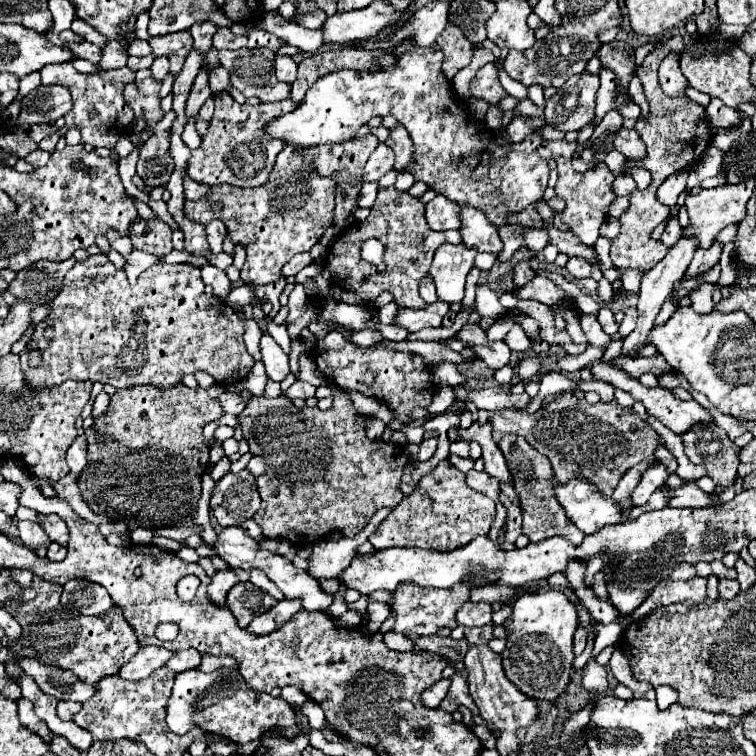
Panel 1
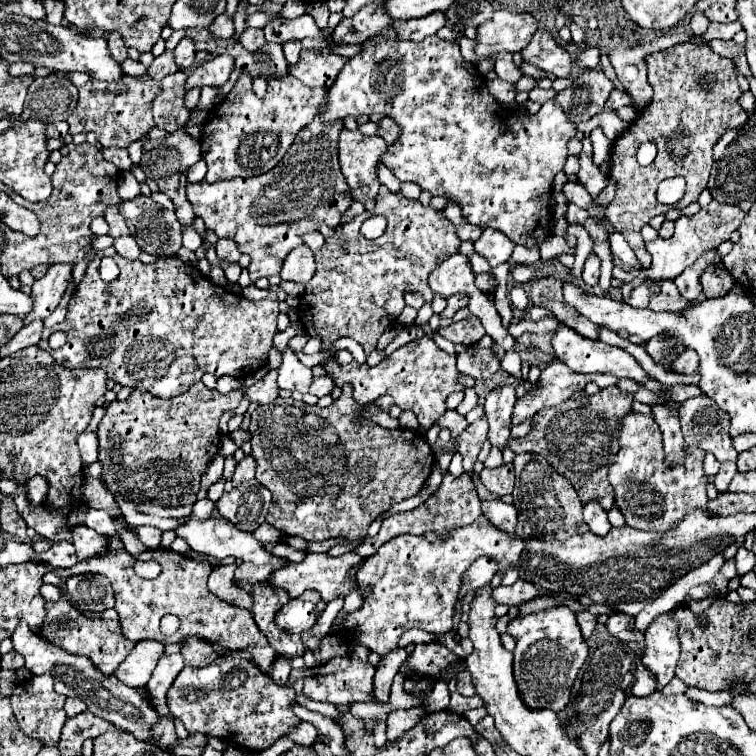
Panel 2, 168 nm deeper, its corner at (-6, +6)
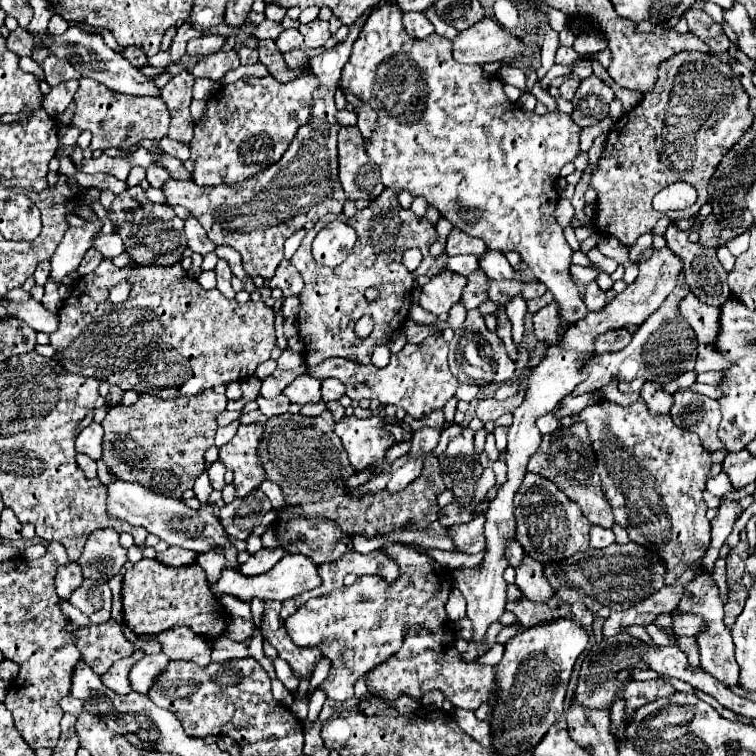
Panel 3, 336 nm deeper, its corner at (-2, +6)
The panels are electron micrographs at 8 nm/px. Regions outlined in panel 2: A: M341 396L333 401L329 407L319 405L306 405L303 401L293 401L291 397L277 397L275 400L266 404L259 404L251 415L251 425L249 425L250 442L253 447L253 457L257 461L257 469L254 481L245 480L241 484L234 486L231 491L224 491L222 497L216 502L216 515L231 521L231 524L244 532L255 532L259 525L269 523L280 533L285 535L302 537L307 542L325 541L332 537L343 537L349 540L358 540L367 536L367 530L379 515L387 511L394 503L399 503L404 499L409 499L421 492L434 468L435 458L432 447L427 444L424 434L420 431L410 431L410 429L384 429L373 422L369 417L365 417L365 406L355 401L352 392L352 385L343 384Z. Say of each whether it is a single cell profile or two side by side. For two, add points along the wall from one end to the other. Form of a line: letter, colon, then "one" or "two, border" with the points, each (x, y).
A: two, border (254, 481), (262, 484), (271, 494), (270, 505), (265, 516), (266, 521)

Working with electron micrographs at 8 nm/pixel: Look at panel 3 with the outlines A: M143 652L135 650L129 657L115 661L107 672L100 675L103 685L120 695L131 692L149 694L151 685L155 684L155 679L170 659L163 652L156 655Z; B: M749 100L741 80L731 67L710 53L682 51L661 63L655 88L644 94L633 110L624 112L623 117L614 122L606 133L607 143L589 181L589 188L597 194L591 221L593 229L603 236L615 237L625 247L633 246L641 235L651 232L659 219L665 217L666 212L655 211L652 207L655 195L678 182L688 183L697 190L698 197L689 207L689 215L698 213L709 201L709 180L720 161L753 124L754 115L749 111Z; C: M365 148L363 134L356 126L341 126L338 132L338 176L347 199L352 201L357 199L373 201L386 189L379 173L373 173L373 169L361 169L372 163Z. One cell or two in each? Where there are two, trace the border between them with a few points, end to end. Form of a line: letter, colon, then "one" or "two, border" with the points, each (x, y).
A: two, border (145, 655), (128, 670), (127, 678), (132, 691)
B: one
C: one

